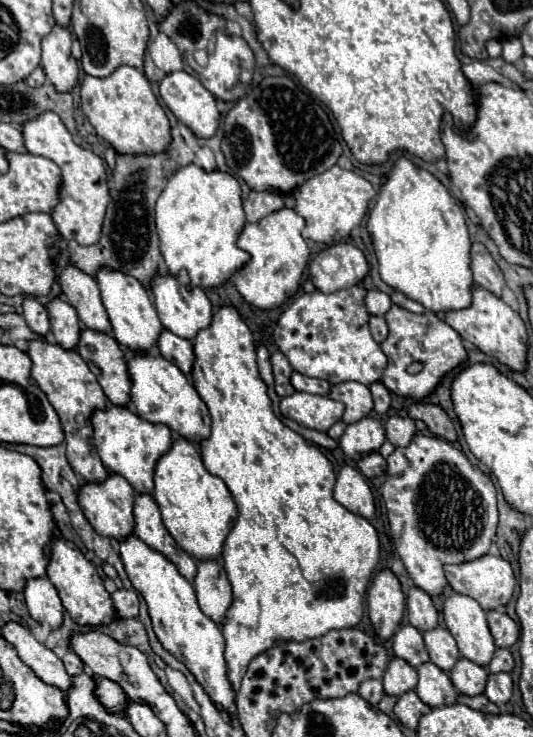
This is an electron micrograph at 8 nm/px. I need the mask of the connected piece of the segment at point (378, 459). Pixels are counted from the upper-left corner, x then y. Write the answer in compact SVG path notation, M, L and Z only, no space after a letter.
M374 452L374 454L368 454L364 458L358 460L358 470L366 476L366 478L376 478L376 476L382 476L386 472L386 460Z

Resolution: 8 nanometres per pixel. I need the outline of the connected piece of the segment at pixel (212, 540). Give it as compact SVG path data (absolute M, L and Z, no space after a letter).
M176 438L170 452L166 452L156 464L154 484L152 496L158 502L164 526L178 546L196 560L216 560L222 554L224 540L238 518L238 508L226 484L204 468L198 446L184 438Z

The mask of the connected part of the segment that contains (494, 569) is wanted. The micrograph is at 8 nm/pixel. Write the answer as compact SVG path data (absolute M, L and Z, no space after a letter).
M486 554L472 562L450 564L450 566L444 566L444 572L446 572L446 578L448 578L450 586L454 588L454 592L474 598L486 612L496 610L498 606L506 606L514 594L516 578L514 578L512 566L510 566L510 562L506 562L504 558L498 558L498 556Z

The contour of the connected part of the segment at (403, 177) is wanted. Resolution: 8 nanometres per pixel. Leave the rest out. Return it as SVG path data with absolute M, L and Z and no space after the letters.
M398 158L388 174L386 184L382 186L376 206L370 212L368 232L372 236L374 252L380 264L382 280L394 290L402 292L406 298L420 302L426 310L450 312L462 310L472 304L472 270L470 270L470 234L466 226L464 212L460 204L450 196L450 192L442 186L442 182L432 176L428 170L420 170L406 158Z

